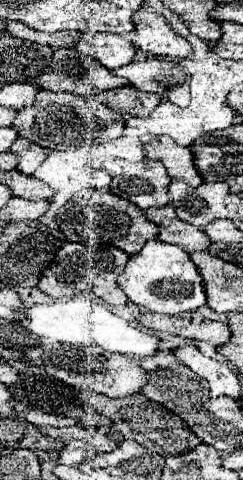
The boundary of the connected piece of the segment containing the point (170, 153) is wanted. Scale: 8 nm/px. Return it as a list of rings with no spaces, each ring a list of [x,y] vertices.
[[[159,136],[159,138],[151,140],[143,148],[143,154],[149,160],[161,160],[165,164],[171,180],[187,182],[191,188],[197,188],[201,184],[201,178],[195,170],[195,164],[191,164],[191,150],[175,144],[173,138]]]

